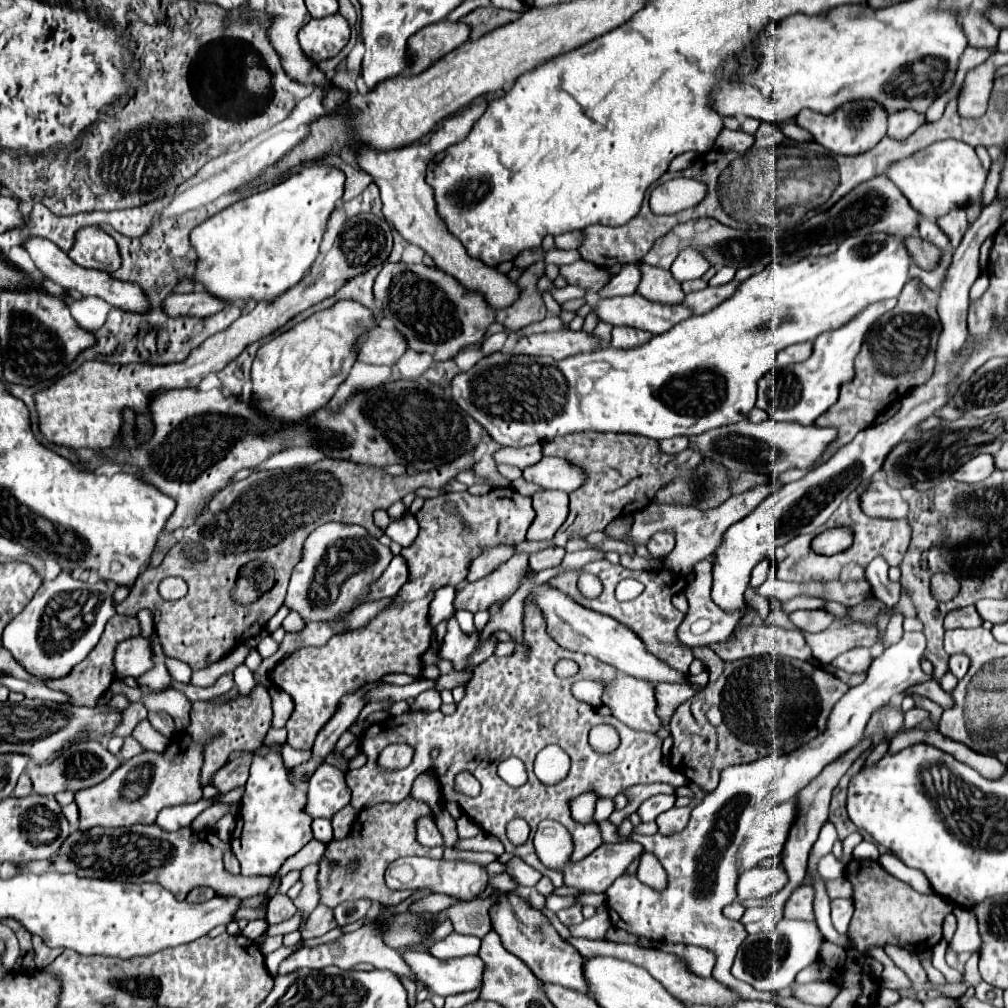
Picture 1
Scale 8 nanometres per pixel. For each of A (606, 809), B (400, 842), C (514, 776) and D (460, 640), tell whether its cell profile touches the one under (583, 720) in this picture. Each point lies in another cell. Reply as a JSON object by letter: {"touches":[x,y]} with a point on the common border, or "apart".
{"A":{"touches":[606,797]},"B":{"touches":[383,802]},"C":{"touches":[505,780]},"D":{"touches":[484,661]}}

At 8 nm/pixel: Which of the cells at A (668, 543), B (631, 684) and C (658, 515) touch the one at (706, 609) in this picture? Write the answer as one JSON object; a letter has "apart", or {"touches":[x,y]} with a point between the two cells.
{"A":"apart","B":"apart","C":{"touches":[699,561]}}

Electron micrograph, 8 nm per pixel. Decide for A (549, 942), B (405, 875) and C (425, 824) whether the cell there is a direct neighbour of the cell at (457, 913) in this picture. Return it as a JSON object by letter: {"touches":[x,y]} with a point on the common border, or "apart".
{"A":{"touches":[489,911]},"B":{"touches":[469,900]},"C":"apart"}

